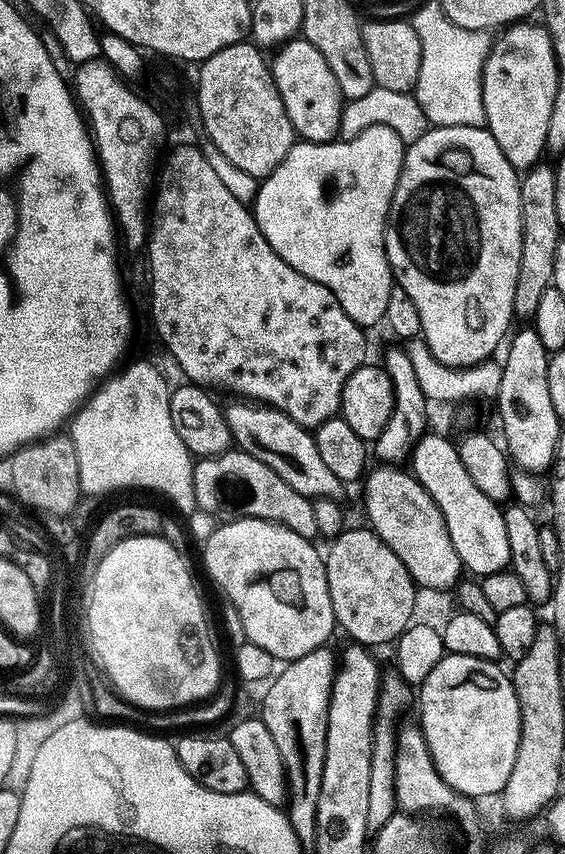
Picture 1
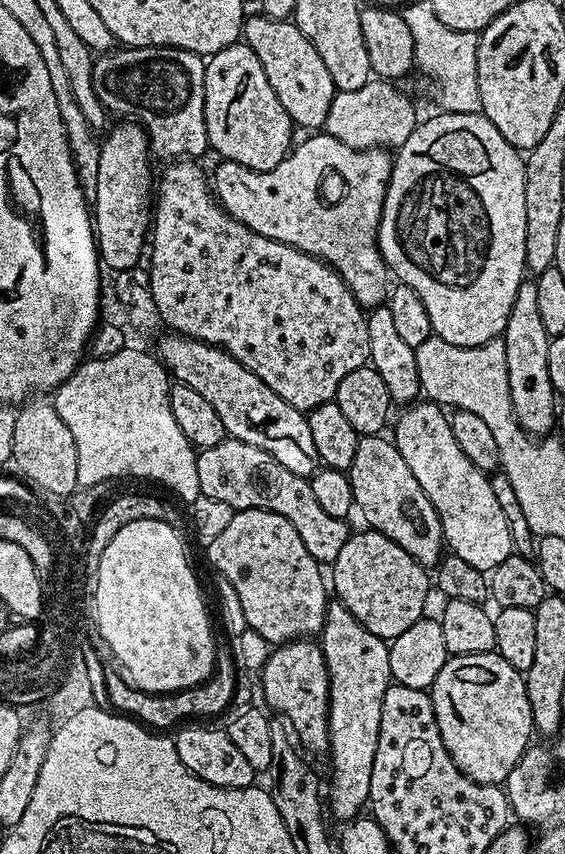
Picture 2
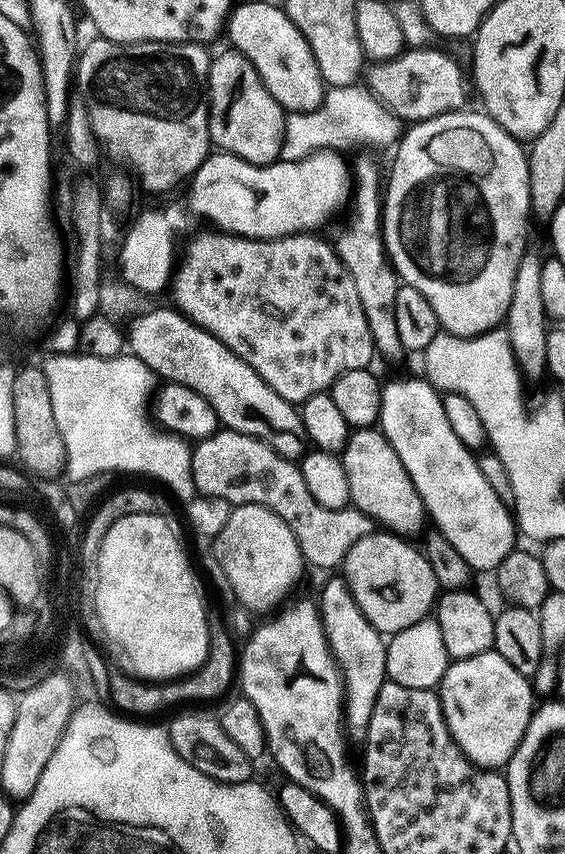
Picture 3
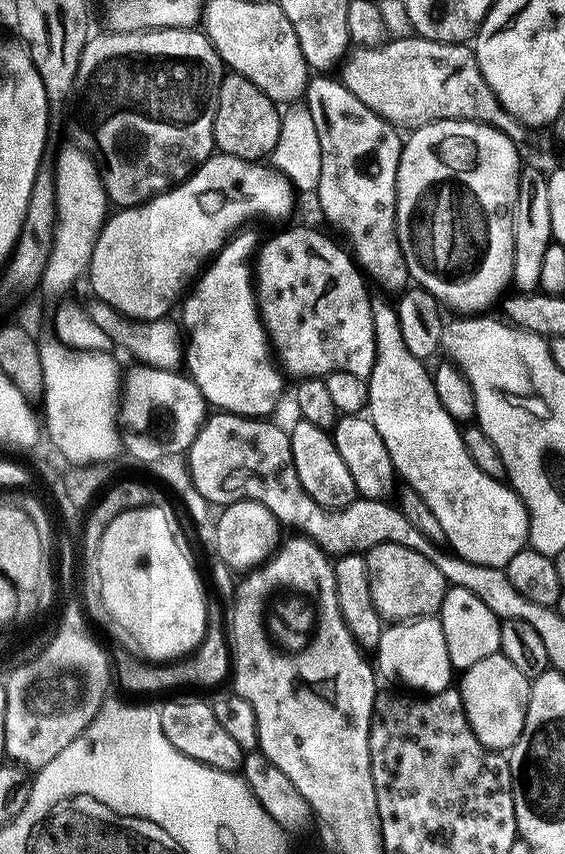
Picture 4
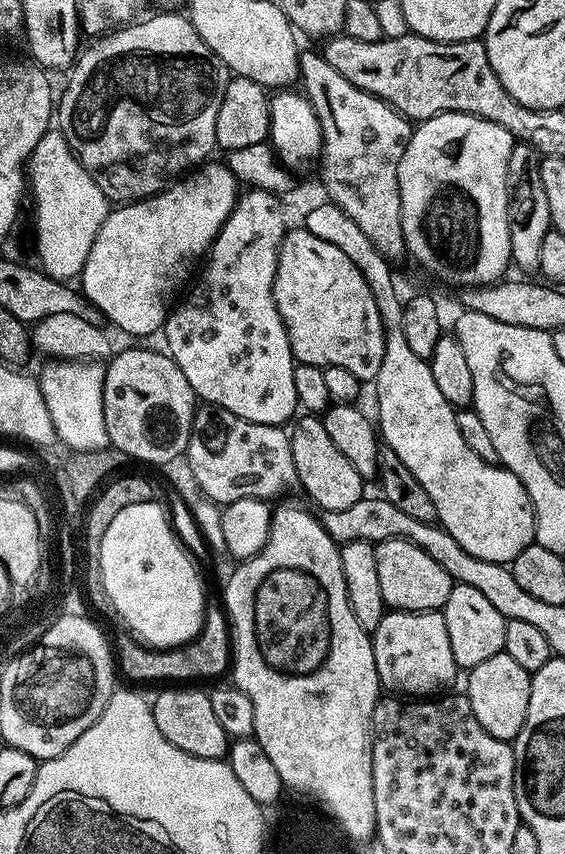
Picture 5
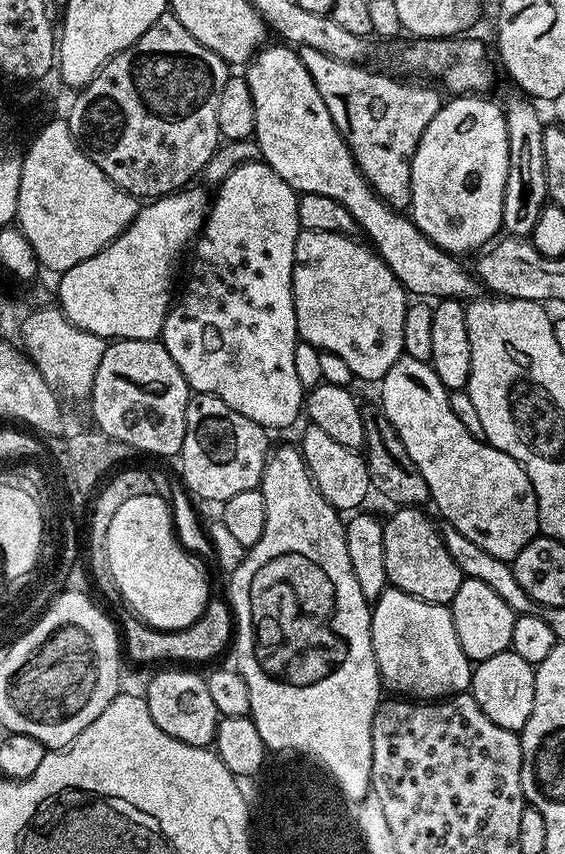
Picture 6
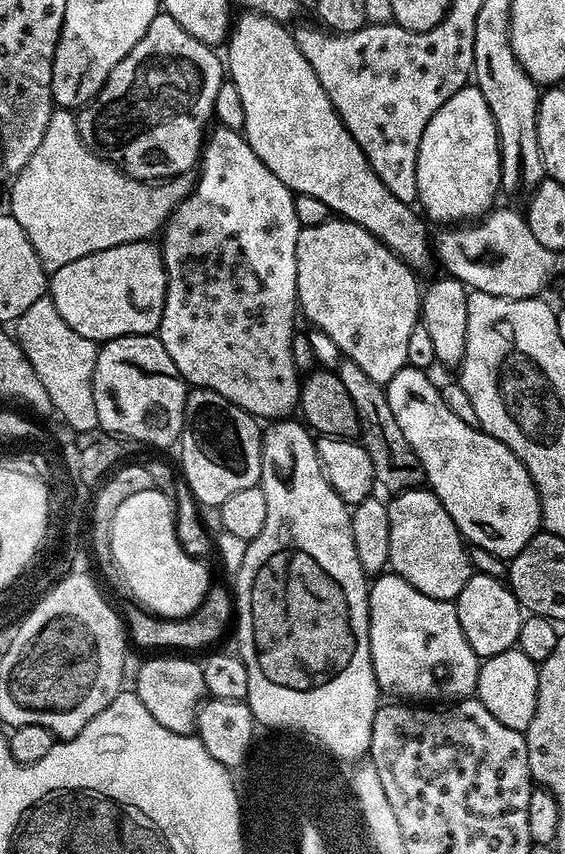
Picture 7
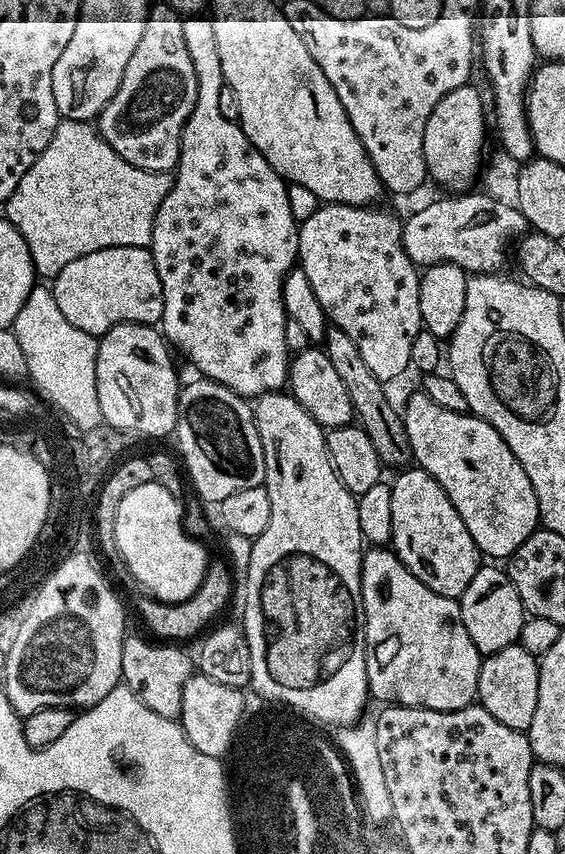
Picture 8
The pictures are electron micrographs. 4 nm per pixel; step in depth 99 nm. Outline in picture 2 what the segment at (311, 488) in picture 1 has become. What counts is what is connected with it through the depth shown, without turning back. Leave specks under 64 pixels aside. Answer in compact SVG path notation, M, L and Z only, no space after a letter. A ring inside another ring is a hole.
M173 332L165 333L157 341L156 354L170 376L177 382L190 386L205 398L221 419L225 433L234 440L246 442L266 450L286 470L300 477L310 478L320 463L311 437L307 415L290 406L275 394L270 386L241 363L212 344L190 339Z

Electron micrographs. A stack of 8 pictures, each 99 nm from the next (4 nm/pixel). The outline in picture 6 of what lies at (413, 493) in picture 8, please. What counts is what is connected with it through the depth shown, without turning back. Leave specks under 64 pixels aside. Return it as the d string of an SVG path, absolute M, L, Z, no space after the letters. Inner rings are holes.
M397 507L393 512L396 513L389 520L383 521L384 533L382 534L382 547L386 549L386 578L389 585L431 604L451 605L454 594L458 594L458 586L462 586L466 577L464 571L450 558L440 537L440 528L432 525L431 518L420 508Z

